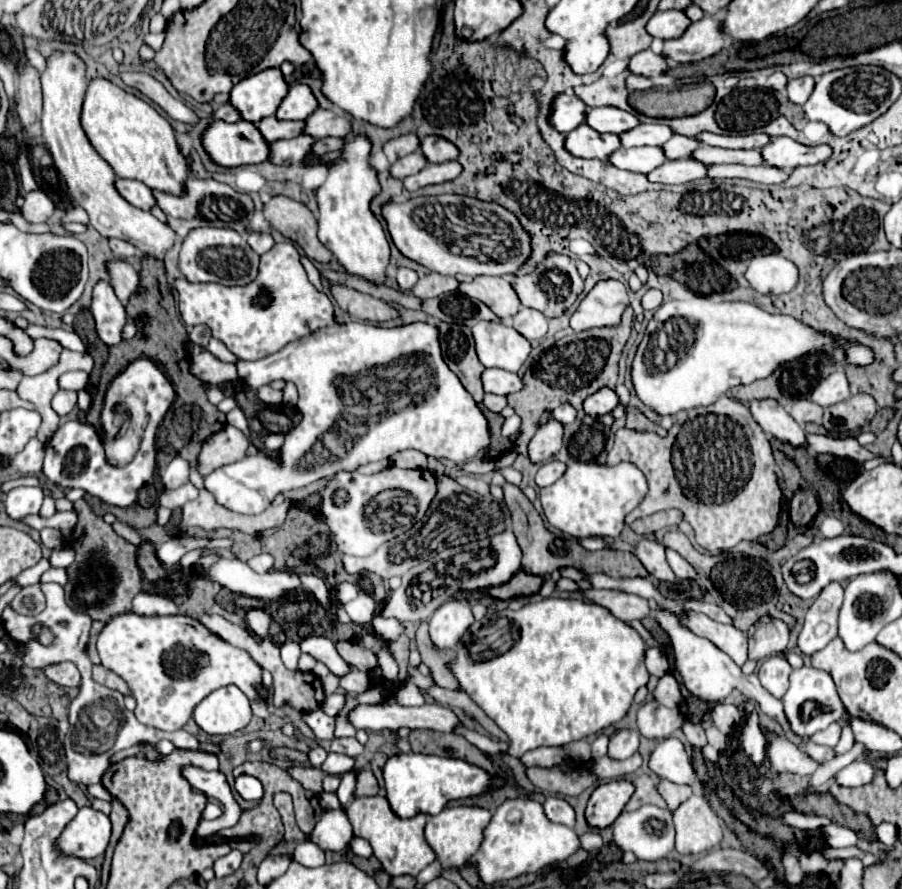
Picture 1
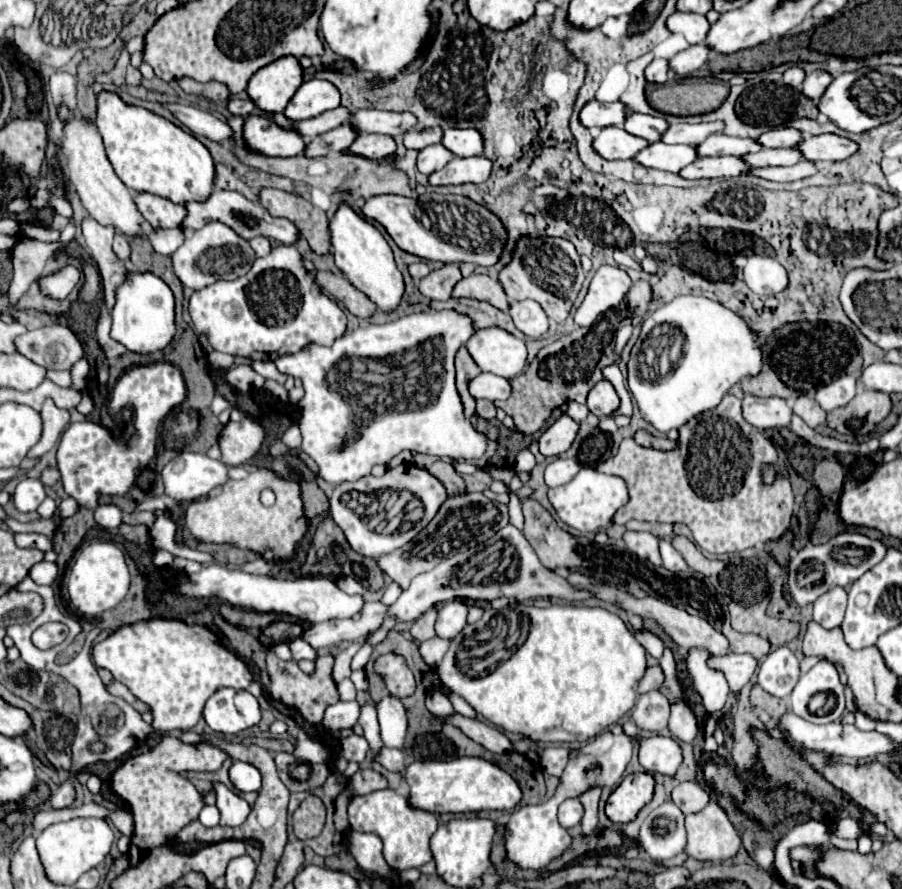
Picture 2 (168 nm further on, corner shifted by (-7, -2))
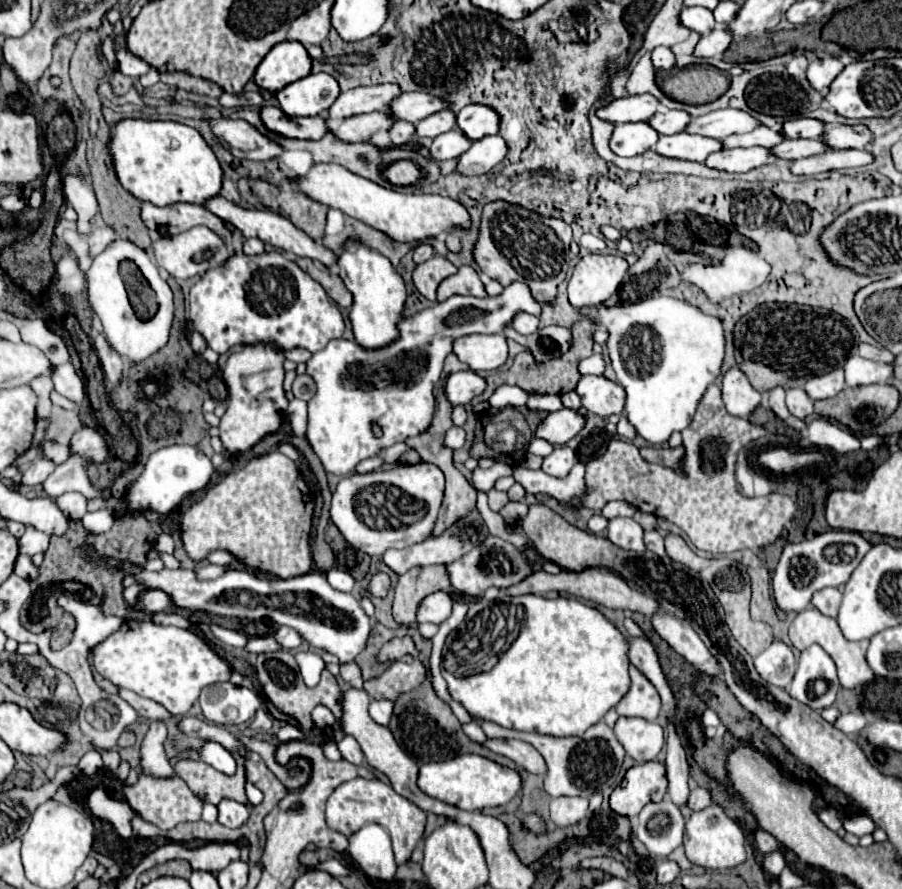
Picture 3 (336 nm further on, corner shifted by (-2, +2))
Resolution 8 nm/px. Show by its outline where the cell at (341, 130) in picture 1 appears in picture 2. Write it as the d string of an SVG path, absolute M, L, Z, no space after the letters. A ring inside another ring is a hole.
M360 109L352 113L350 127L358 133L380 133L380 135L402 135L414 125L412 113L384 113L376 109Z

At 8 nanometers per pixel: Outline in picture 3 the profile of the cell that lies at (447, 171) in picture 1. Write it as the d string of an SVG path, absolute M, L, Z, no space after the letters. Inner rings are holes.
M487 135L473 141L471 149L459 157L455 171L463 175L481 175L495 169L507 157L507 143L501 135Z

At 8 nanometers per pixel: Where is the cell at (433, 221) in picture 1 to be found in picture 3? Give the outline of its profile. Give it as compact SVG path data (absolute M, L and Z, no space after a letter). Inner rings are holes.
M317 163L309 169L307 175L295 177L293 183L297 191L307 195L309 199L339 209L345 215L367 223L369 227L383 231L395 241L419 243L423 239L437 237L443 231L457 231L457 225L469 227L469 213L455 199L441 195L425 195L425 193L413 195L413 193L399 193L393 189L385 189L335 163Z

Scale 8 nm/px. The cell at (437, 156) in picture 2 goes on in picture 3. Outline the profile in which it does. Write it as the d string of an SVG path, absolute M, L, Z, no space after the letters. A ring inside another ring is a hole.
M455 127L435 137L431 145L431 157L437 161L455 159L455 157L461 157L469 147L471 147L471 139L459 127Z

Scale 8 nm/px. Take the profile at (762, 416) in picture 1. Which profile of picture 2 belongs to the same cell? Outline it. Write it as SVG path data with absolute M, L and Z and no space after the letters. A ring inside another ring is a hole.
M744 395L742 409L744 409L744 419L750 425L758 427L760 431L766 431L772 427L790 427L792 409L780 397L762 399L754 395Z

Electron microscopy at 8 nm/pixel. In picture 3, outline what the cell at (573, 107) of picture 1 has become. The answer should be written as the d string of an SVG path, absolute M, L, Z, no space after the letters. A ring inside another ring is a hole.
M635 95L615 99L613 103L597 109L597 115L611 123L629 123L629 121L649 121L659 107L659 99L653 95Z

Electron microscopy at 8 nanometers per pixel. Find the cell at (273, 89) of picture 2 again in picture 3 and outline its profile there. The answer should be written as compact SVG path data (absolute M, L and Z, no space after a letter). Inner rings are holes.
M283 41L275 45L255 73L255 83L271 93L281 91L293 81L311 73L311 57L299 41Z

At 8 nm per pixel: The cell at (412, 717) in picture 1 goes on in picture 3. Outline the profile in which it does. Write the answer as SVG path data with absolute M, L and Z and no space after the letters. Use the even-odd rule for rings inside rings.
M495 739L495 741L487 741L485 747L489 747L493 753L499 753L511 759L515 765L523 767L527 773L539 775L547 771L543 755L529 743L523 743L517 739Z

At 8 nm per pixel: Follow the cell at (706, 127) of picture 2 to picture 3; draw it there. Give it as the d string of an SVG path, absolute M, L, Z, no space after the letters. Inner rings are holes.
M719 109L713 113L707 113L703 117L692 117L691 125L687 127L687 133L699 133L705 137L723 139L727 135L739 135L749 133L757 129L761 123L741 109Z

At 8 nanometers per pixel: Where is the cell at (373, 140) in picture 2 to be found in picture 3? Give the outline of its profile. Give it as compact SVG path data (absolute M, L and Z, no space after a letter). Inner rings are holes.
M397 121L391 127L391 139L393 139L395 147L401 147L401 145L413 141L415 139L415 125L409 121Z

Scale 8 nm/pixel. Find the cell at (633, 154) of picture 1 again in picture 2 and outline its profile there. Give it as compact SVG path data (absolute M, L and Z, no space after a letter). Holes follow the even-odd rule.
M652 143L634 157L634 161L640 163L642 167L670 173L678 173L694 159L696 159L694 145L664 145L664 143Z

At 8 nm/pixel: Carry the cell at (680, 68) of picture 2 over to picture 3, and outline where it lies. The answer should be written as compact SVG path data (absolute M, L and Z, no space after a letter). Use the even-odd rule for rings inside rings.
M713 29L709 35L701 37L701 41L699 41L697 47L695 47L695 55L697 55L697 57L707 58L711 61L715 60L715 63L710 64L715 65L718 69L728 74L733 64L725 62L723 60L723 54L729 49L729 43L731 43L731 41L733 41L733 33L731 33L731 31L727 31L727 29Z

